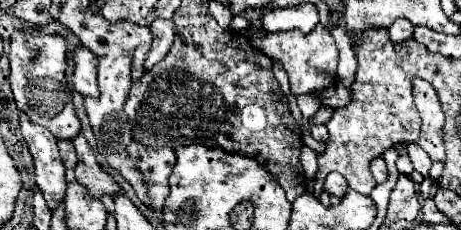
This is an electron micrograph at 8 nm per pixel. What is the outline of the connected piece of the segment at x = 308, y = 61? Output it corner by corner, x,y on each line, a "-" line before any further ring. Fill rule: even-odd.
318,23
308,35
298,33
298,31
278,31
278,33
262,31
260,35
250,37
250,45
284,67
288,74
290,91
294,96
320,92
335,83
334,72
338,67
338,49
330,31
322,23
-
302,69
306,69
306,72
298,72

